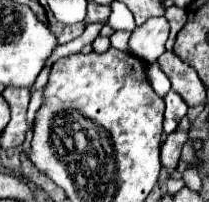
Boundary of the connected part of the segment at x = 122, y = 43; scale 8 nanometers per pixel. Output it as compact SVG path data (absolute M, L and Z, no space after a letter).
M115 31L113 35L111 35L111 45L115 47L115 49L121 49L121 51L127 51L127 53L133 53L131 49L129 49L129 33L127 31Z

